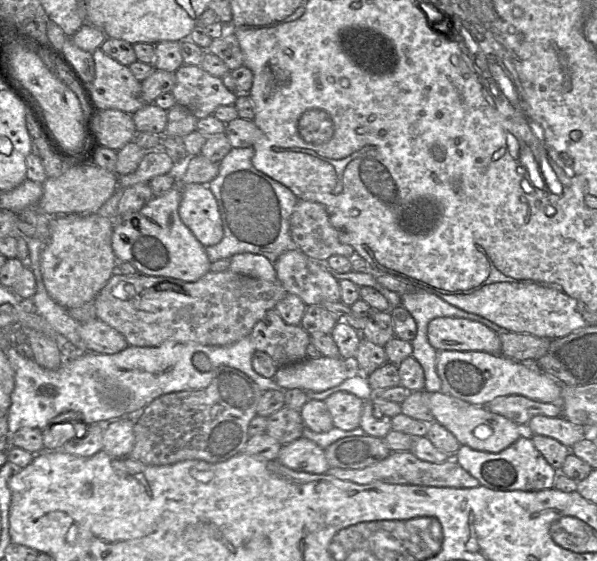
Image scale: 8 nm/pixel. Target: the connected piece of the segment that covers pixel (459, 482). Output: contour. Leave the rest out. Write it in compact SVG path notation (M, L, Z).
M411 451L391 452L387 458L363 469L330 467L325 474L357 484L369 484L375 481L381 481L388 484L453 488L476 488L480 485L480 482L463 469L454 458L450 458L442 463L431 463L418 459Z

